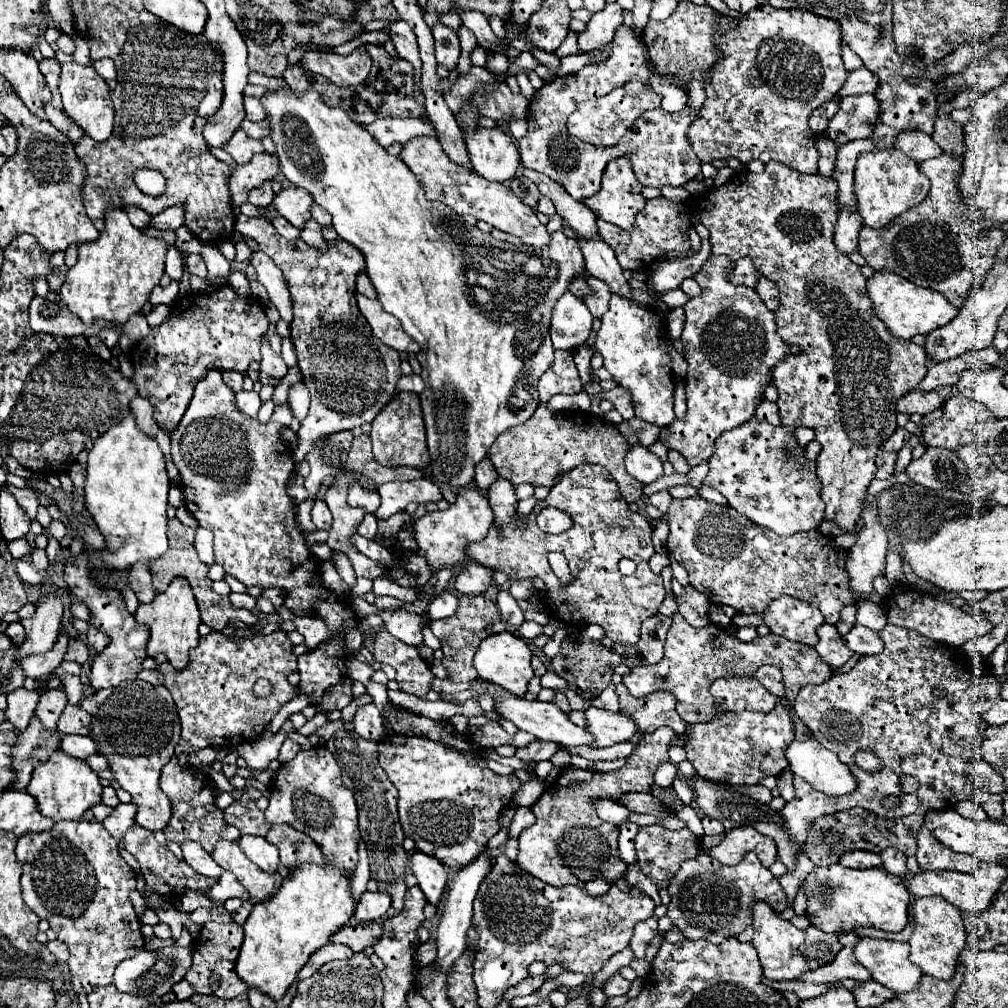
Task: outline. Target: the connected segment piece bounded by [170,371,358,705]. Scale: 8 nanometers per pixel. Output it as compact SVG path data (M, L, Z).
M208 371L208 375L198 381L194 395L190 399L190 405L178 423L178 427L170 433L172 439L172 461L178 467L180 485L186 497L186 507L194 515L200 527L206 527L214 533L214 553L216 563L224 567L224 571L238 581L242 581L246 587L278 587L286 591L284 607L302 617L316 617L326 623L330 631L330 639L324 641L316 649L298 657L298 673L300 685L296 689L296 695L310 697L310 705L318 705L322 697L328 693L330 687L338 685L346 677L346 651L344 651L344 635L358 625L358 617L352 609L350 599L338 593L332 593L324 587L320 579L320 563L314 559L308 547L308 535L310 531L302 529L296 519L296 503L286 491L286 483L292 477L296 463L292 459L292 453L288 451L286 443L282 441L280 431L284 427L290 427L292 423L292 409L288 403L276 405L274 415L268 423L260 423L254 417L248 417L242 413L236 405L236 397L230 391L230 387L224 385L222 375L218 371Z

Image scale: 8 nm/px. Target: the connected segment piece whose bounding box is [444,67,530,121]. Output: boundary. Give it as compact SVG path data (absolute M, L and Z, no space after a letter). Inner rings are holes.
M472 67L468 75L460 75L458 83L454 83L454 91L450 91L450 95L444 95L444 99L452 113L458 113L468 103L472 103L472 107L478 109L478 115L496 121L510 121L512 117L526 113L526 107L530 103L524 95L512 93L504 81L496 83L484 67ZM486 85L494 85L494 89L488 91Z

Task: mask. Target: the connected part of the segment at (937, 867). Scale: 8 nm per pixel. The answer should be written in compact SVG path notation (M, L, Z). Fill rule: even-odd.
M924 825L918 833L918 851L916 851L916 859L918 859L918 867L922 871L942 871L942 869L950 869L950 871L960 871L960 873L970 873L974 871L974 865L978 863L978 859L974 859L972 855L966 853L956 853L950 847L942 845L932 833L930 829Z

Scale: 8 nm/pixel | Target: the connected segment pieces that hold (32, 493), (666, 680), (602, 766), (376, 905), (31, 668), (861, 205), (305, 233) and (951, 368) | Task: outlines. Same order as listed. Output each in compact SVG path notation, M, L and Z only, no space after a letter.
M6 485L6 489L18 499L18 505L26 511L26 515L30 517L30 519L34 519L36 517L36 509L38 509L38 491L36 489L32 489L32 487L24 487L24 489L16 489L16 487L12 487L12 485Z
M682 615L672 617L674 623L668 631L668 639L664 645L664 657L660 663L650 667L634 667L630 675L624 677L624 685L634 697L644 697L648 693L666 689L676 697L676 711L686 723L702 723L710 721L718 715L714 711L714 699L710 699L710 683L714 683L720 677L740 677L740 675L754 675L758 667L762 665L774 665L782 671L784 687L786 687L786 699L792 701L800 687L808 683L822 683L832 675L830 667L822 663L822 659L816 655L814 647L804 643L788 641L780 635L766 635L756 637L750 643L740 641L738 637L730 637L726 629L710 625L704 629L692 627Z
M617 759L614 761L596 761L594 762L594 771L600 771L603 773L614 771L622 768L627 759Z
M366 891L360 897L360 903L356 907L354 917L358 921L364 921L364 923L378 921L380 917L384 917L388 913L388 909L390 909L390 897L386 893L378 893L378 891L370 893L370 891Z
M60 633L58 641L54 643L54 647L50 651L46 651L42 655L30 655L30 659L22 659L22 669L26 671L28 677L42 679L58 669L58 665L64 661L66 649L68 649L68 635Z
M896 147L862 153L856 163L854 183L856 183L858 211L864 217L864 225L874 229L888 225L898 215L922 203L930 191L930 181L918 169L918 163L914 163L906 153L902 153Z
M310 219L310 221L306 223L306 227L304 227L302 233L300 233L300 239L302 239L306 245L314 247L318 253L326 253L326 251L328 251L328 245L326 245L326 239L324 239L324 235L322 235L322 229L320 229L320 225L318 225L314 219Z
M964 353L960 357L954 357L954 359L946 359L942 363L932 363L928 365L928 371L926 371L926 377L920 381L920 387L918 391L934 391L934 389L940 389L940 387L946 387L946 385L956 385L958 383L958 377L962 371L966 369L990 369L992 365L986 365L978 359L974 359L972 353Z

